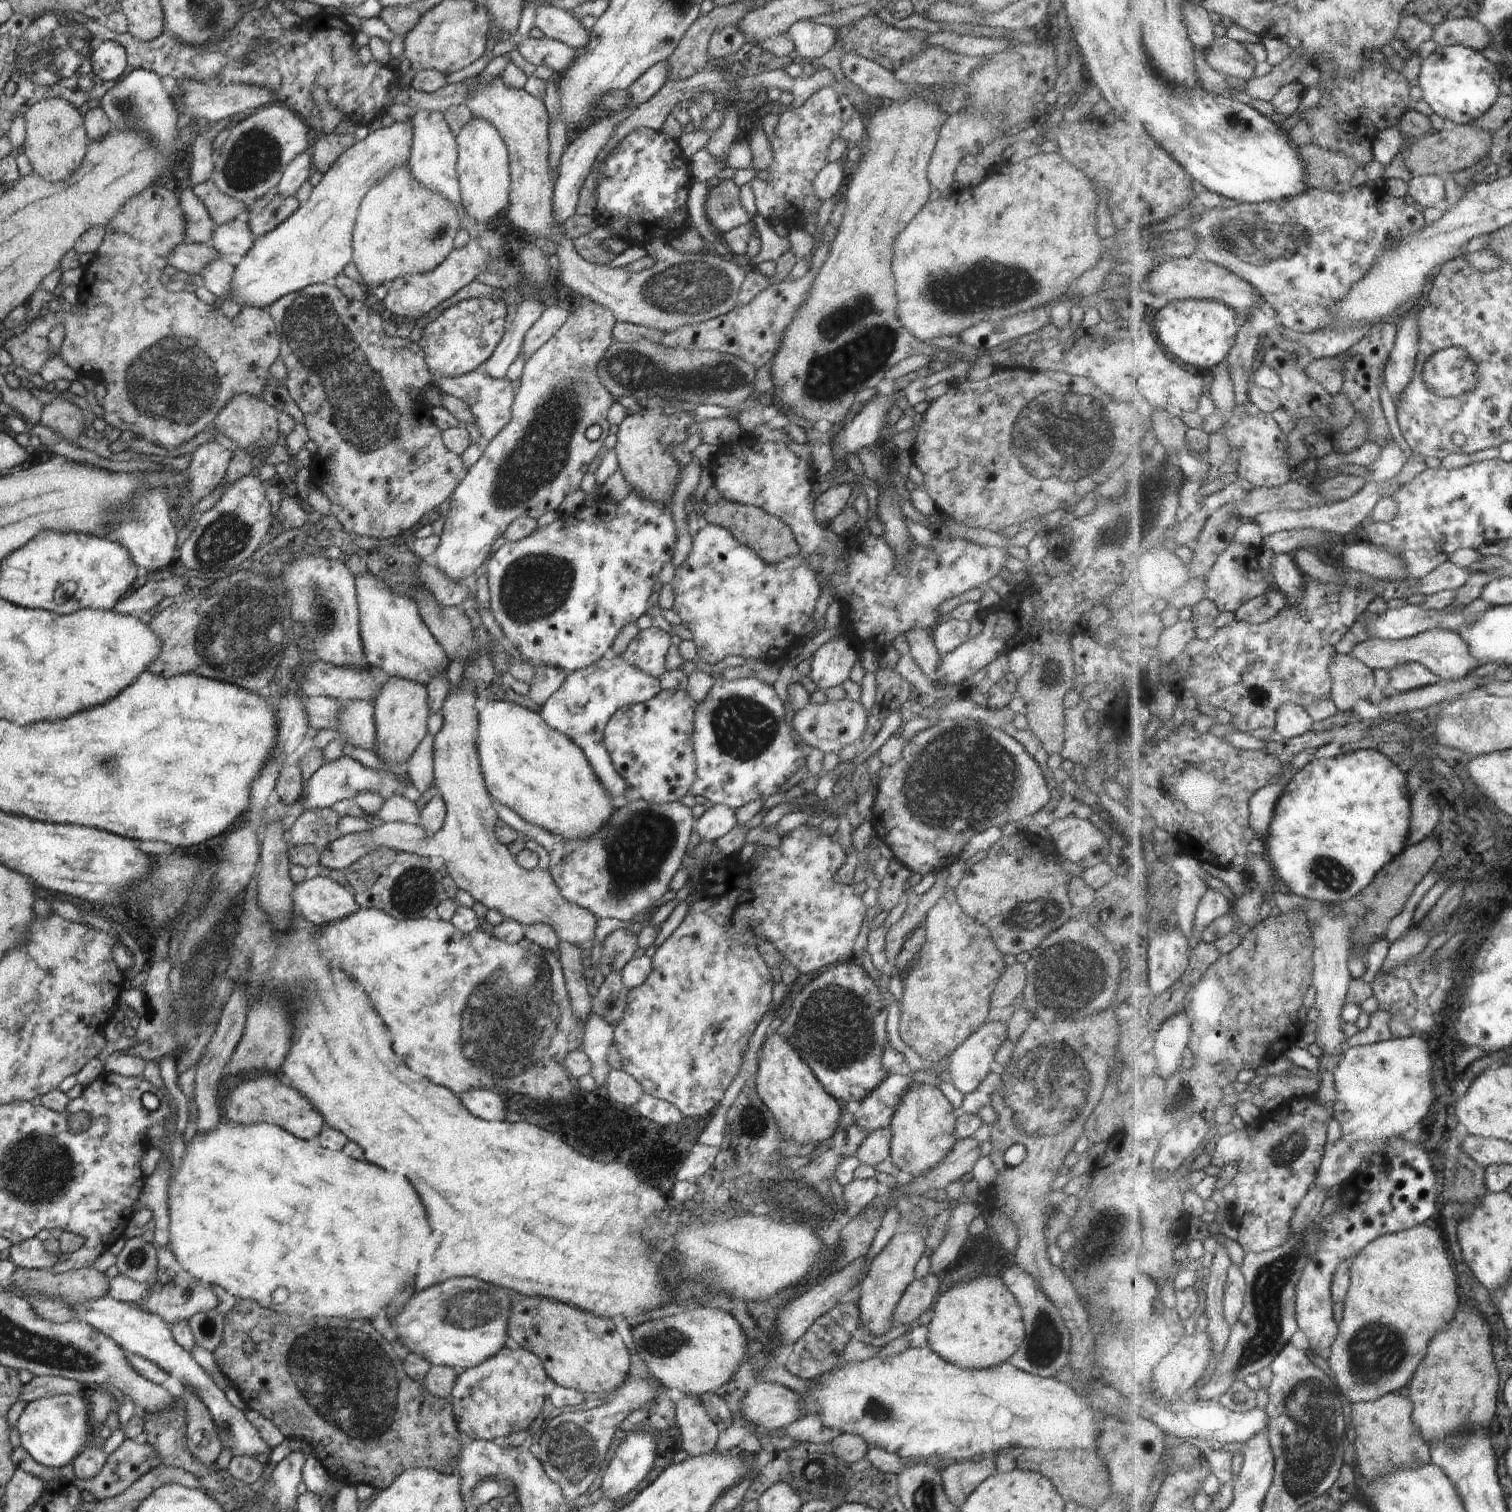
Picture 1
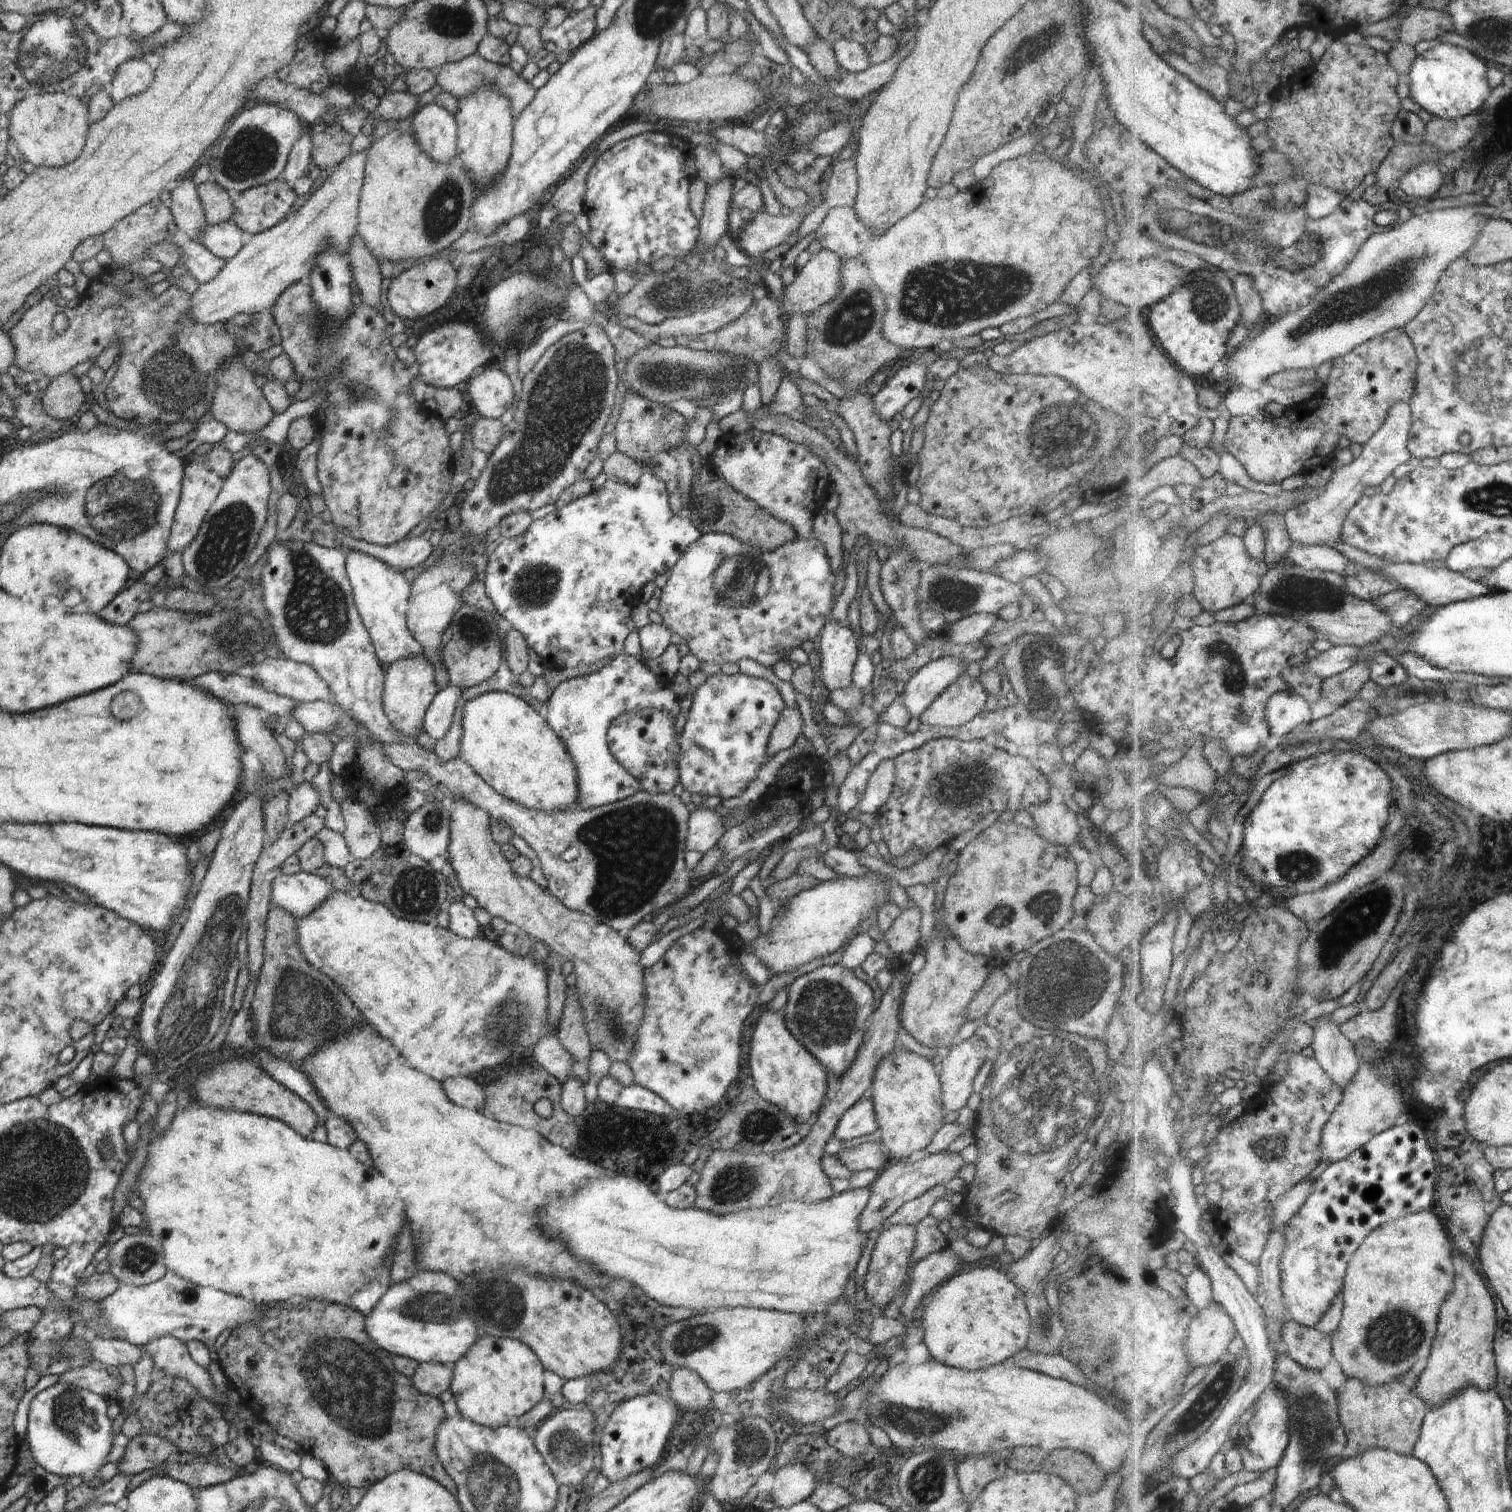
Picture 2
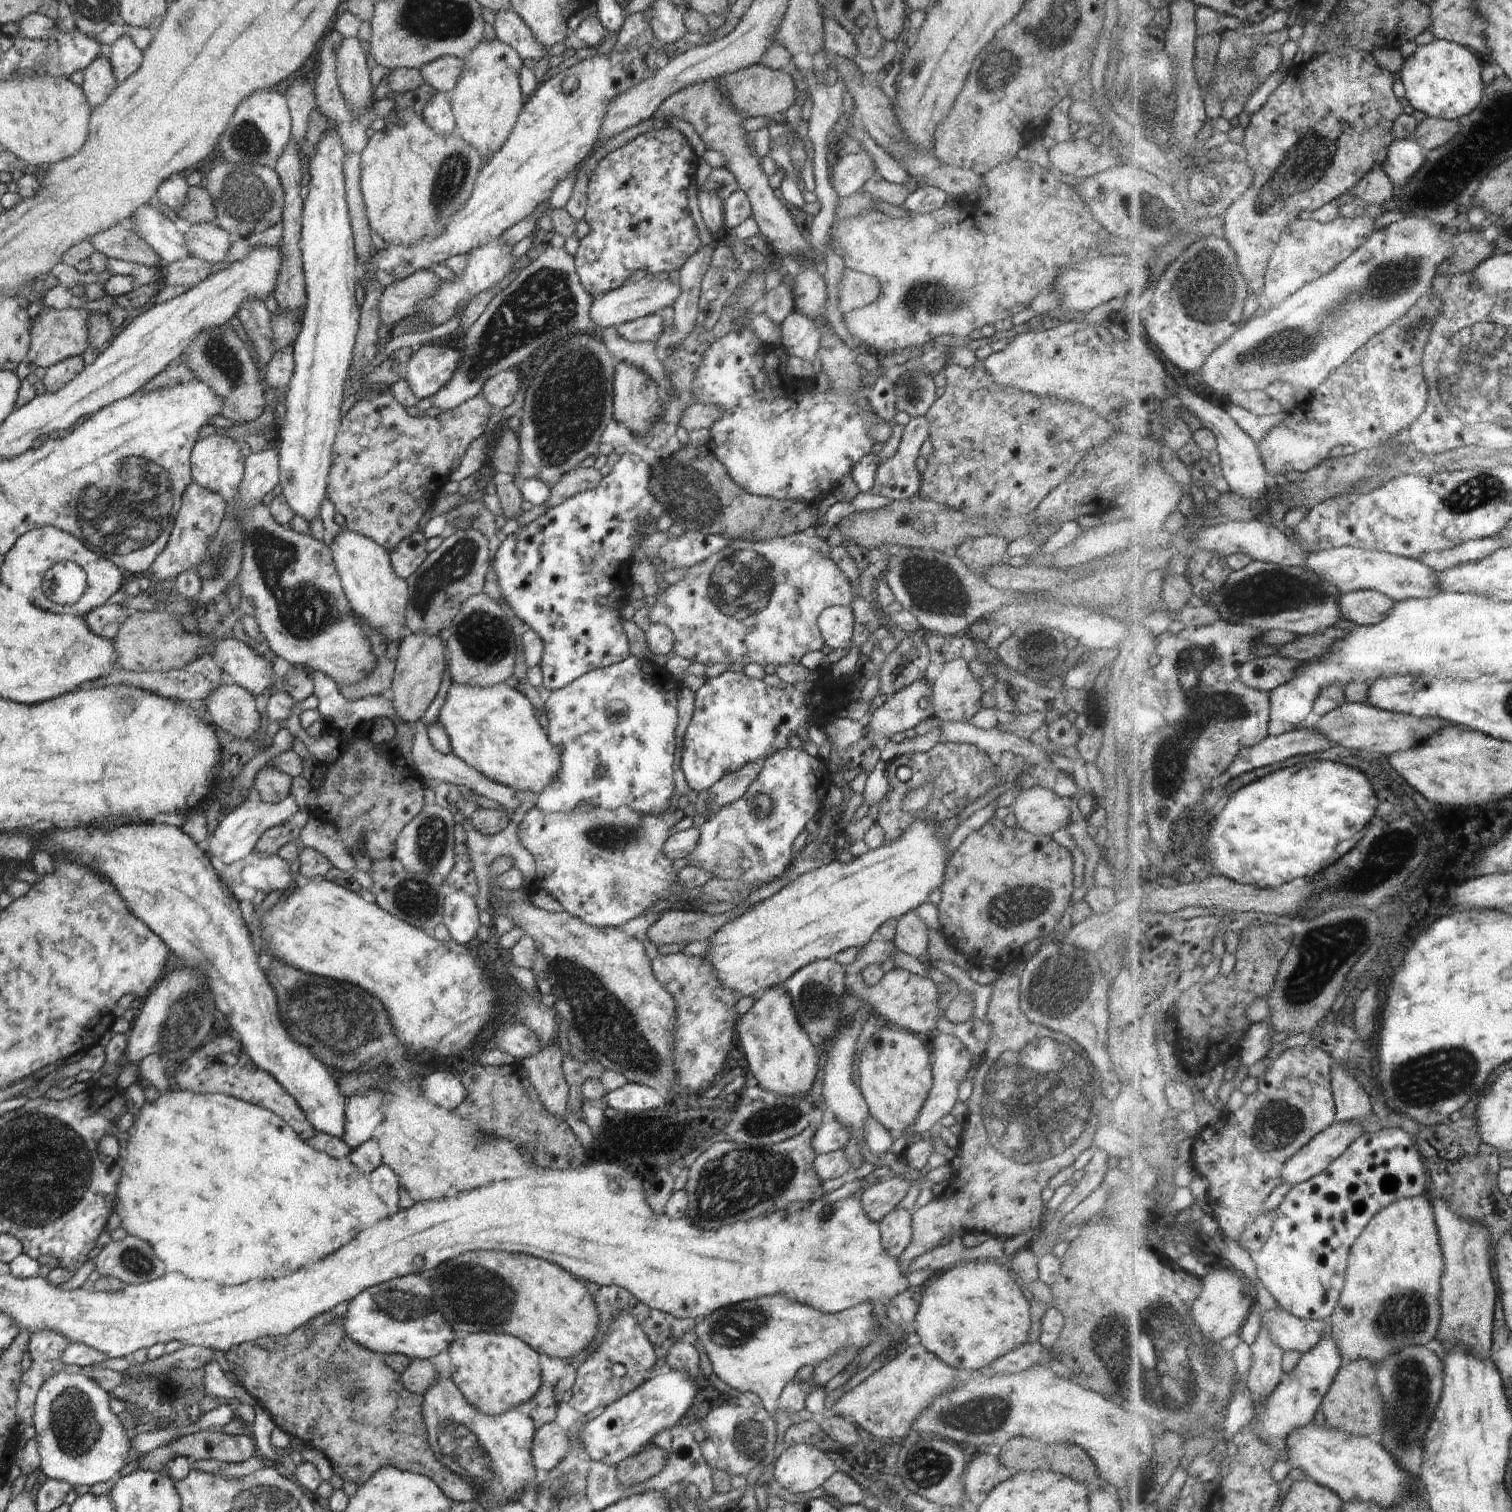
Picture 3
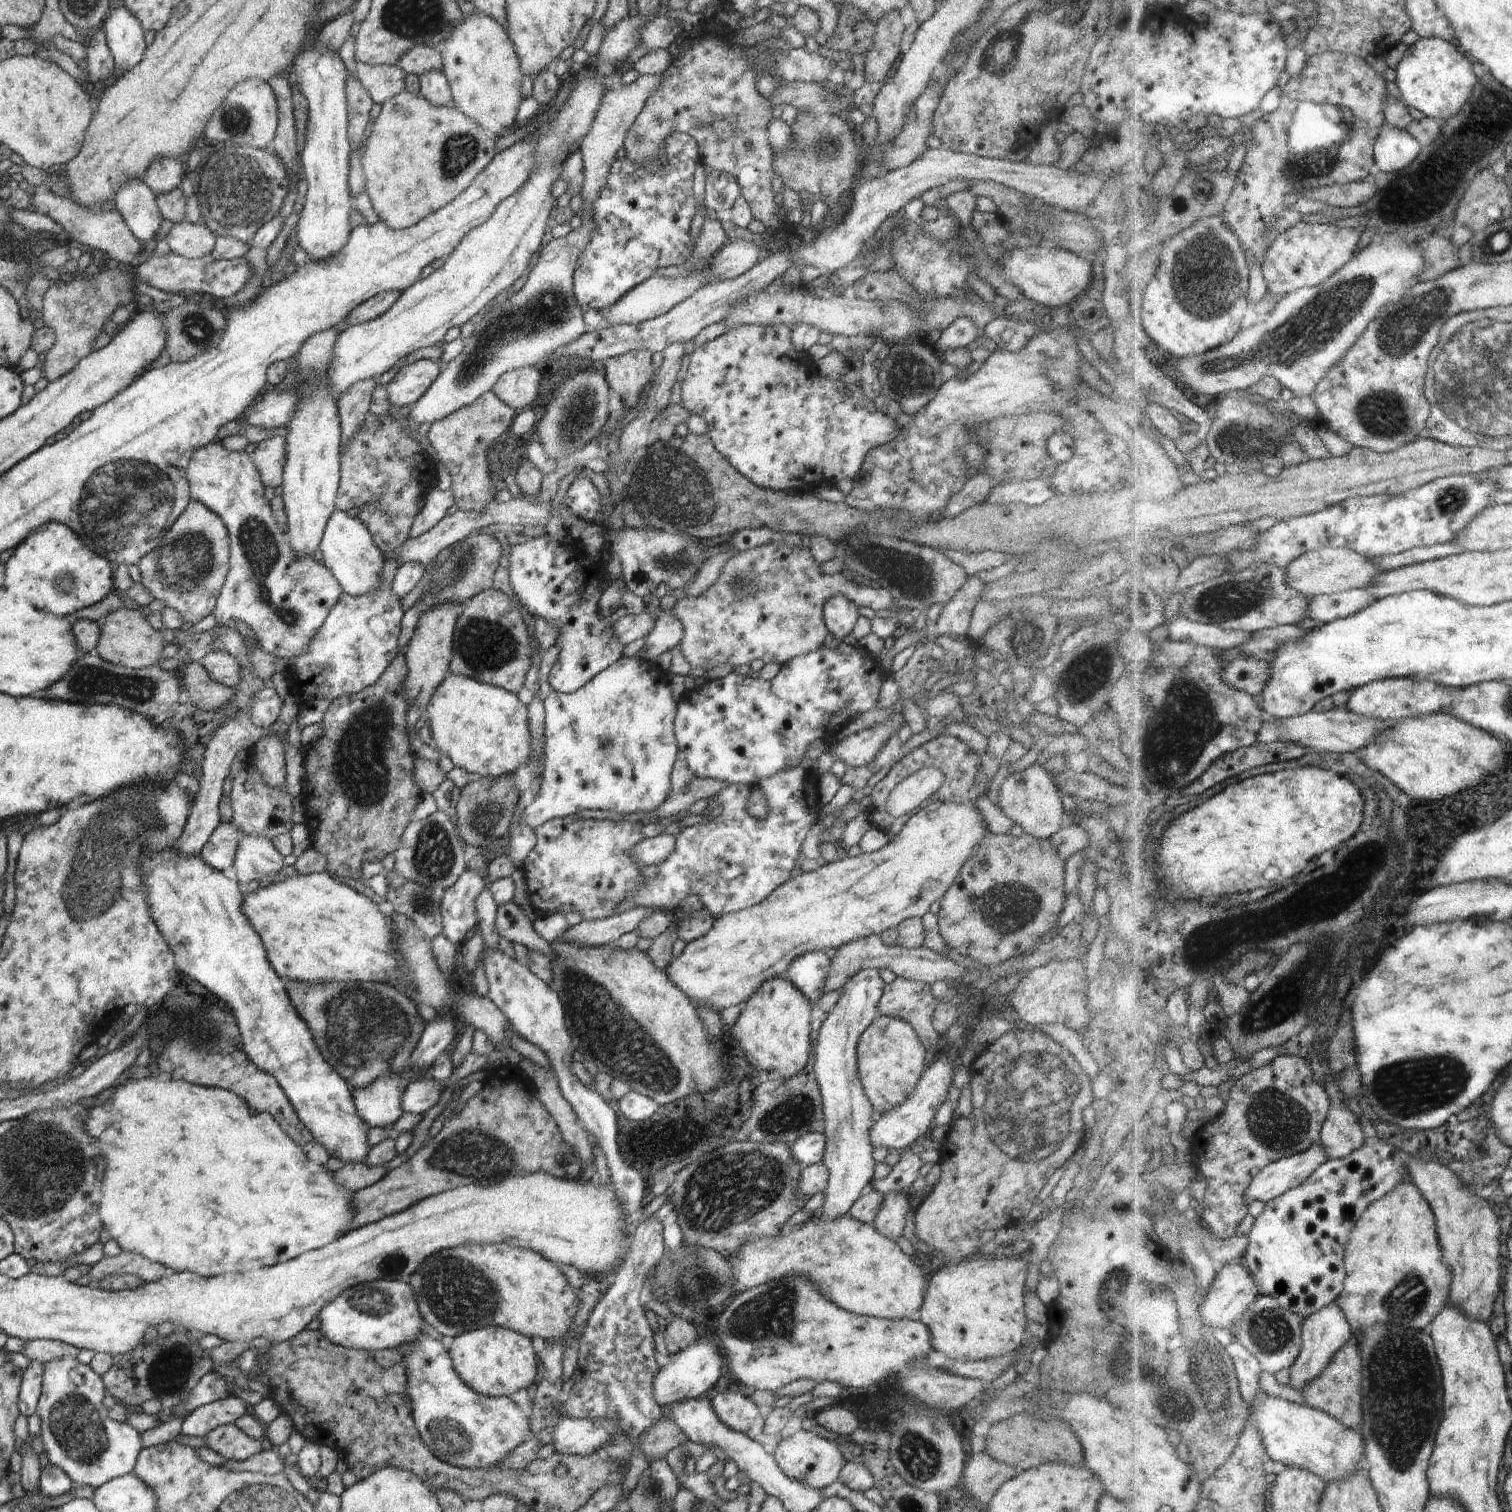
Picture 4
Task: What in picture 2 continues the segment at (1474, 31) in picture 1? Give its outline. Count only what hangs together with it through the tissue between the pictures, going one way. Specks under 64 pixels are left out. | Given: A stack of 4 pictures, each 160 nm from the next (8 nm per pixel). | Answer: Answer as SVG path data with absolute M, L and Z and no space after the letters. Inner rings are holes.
M1420 6L1411 10L1403 20L1401 42L1416 46L1422 40L1436 40L1454 30L1454 19L1448 11Z

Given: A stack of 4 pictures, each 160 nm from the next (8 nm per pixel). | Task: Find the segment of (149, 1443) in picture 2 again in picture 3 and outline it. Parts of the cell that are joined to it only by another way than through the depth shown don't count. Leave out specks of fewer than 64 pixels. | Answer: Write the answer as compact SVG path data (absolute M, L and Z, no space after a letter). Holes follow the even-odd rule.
M221 1429L216 1432L198 1431L172 1440L170 1448L178 1457L191 1460L215 1459L226 1463L242 1463L257 1454L255 1442L244 1435L230 1435Z

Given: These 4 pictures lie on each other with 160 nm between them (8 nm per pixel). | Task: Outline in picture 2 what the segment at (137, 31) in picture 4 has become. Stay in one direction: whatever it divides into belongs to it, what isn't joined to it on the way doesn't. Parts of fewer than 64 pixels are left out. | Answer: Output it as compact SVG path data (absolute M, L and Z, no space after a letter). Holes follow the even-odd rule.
M130 59L122 63L107 87L113 106L128 97L143 93L150 88L154 77L154 71L142 59Z

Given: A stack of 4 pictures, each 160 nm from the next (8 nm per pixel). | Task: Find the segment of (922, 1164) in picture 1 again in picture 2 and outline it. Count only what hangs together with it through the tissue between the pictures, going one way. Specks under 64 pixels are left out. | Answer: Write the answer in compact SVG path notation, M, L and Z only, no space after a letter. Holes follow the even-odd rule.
M896 1048L892 1053L881 1059L874 1073L873 1087L870 1096L873 1098L875 1117L879 1126L878 1138L884 1151L887 1152L889 1160L906 1160L910 1154L924 1151L930 1144L932 1137L938 1129L944 1126L944 1113L942 1089L940 1079L937 1077L938 1067L931 1059L923 1057L910 1050L902 1052Z

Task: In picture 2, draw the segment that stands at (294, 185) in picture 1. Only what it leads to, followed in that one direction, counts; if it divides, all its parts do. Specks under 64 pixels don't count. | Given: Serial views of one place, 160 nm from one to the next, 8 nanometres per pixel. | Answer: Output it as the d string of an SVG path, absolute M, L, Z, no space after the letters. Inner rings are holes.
M303 123L302 136L296 141L288 155L281 180L293 186L298 178L308 175L314 165L311 157L312 147L310 127Z

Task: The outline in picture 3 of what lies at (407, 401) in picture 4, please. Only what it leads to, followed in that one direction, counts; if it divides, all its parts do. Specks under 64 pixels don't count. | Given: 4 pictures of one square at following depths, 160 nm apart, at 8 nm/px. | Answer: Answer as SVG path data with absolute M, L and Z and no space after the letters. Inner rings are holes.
M424 344L402 368L402 377L420 400L433 397L448 383L460 362L460 351L450 346Z

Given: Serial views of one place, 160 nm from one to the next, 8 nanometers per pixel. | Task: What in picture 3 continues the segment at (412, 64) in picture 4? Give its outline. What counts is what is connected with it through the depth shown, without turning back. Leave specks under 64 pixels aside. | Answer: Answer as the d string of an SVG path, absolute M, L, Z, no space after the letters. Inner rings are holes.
M444 56L424 64L422 68L418 68L418 72L426 84L432 86L436 91L449 94L456 88L462 66L464 66L462 60L452 56Z

